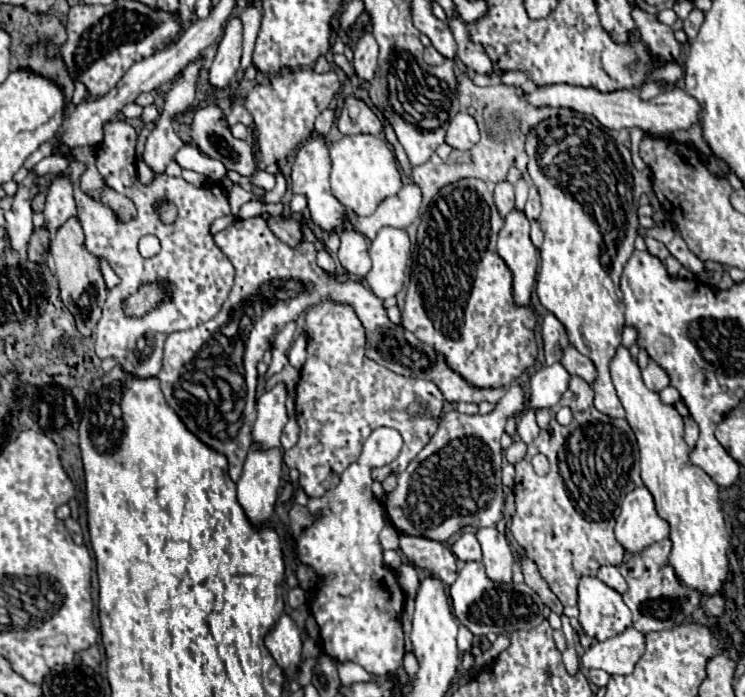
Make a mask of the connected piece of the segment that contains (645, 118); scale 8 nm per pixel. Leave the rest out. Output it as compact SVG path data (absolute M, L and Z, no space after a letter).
M572 84L536 86L532 92L524 92L522 98L534 108L542 108L542 106L568 108L580 114L594 116L604 128L610 128L610 130L640 128L648 136L662 136L674 130L688 130L692 124L698 122L698 110L700 110L700 104L678 86L674 86L672 90L664 90L660 96L650 98L650 100L642 100L632 90L598 92L596 88L582 88L582 86L572 86Z

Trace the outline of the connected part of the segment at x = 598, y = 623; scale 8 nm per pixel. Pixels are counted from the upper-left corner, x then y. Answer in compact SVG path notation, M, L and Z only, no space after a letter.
M582 576L578 584L580 624L590 638L606 640L632 624L632 614L622 596L594 576Z

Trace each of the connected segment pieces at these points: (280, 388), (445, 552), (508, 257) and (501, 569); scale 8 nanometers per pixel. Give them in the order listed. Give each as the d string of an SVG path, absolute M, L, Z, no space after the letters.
M278 384L270 392L264 392L258 400L258 418L252 428L252 442L258 444L262 452L281 447L282 430L284 424L288 422L284 402L286 402L284 384Z
M400 536L400 550L412 566L422 568L430 576L438 576L442 584L452 586L456 580L456 556L448 546L426 538Z
M512 210L504 218L504 228L498 234L498 254L512 272L512 294L516 306L530 306L530 294L534 290L538 270L538 248L534 248L534 244L530 242L530 222L522 212Z
M478 528L476 538L482 546L486 574L496 582L512 582L512 564L514 564L514 552L506 540L504 534L500 534L496 528Z

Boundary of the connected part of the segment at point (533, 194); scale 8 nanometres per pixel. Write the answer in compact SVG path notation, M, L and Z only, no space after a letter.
M530 186L530 196L528 196L524 212L526 212L526 216L538 216L540 214L540 196L538 196L538 190L534 186Z

